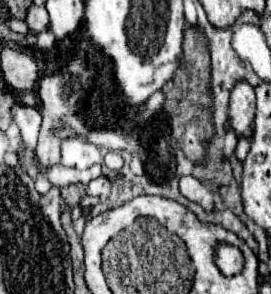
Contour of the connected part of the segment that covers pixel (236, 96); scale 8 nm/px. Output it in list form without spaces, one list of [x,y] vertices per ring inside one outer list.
[[[237,81],[231,91],[229,103],[229,125],[245,135],[255,119],[255,89],[247,81]]]

